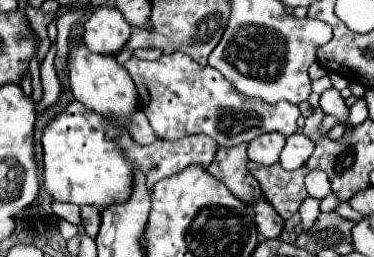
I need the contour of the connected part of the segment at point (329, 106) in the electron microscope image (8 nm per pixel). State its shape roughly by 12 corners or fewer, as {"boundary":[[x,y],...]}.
{"boundary":[[339,90],[321,94],[321,108],[335,116],[345,130],[351,128],[349,108]]}

